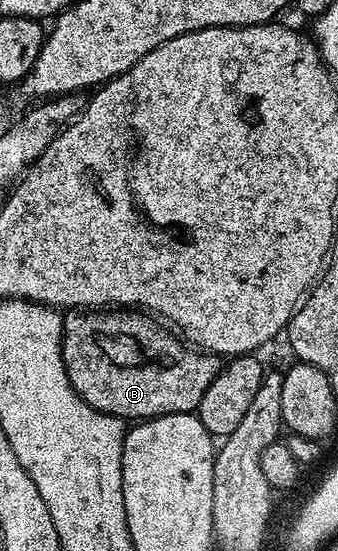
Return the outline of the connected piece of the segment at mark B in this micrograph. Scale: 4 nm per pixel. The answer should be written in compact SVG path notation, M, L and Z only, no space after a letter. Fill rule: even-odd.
M75 309L70 315L63 321L63 363L67 366L67 376L71 388L101 413L115 415L124 421L191 413L198 408L201 397L205 397L205 389L209 389L213 377L217 377L220 356L202 349L189 349L182 338L174 339L170 330L161 332L159 339L151 339L153 319L150 314L135 309Z

